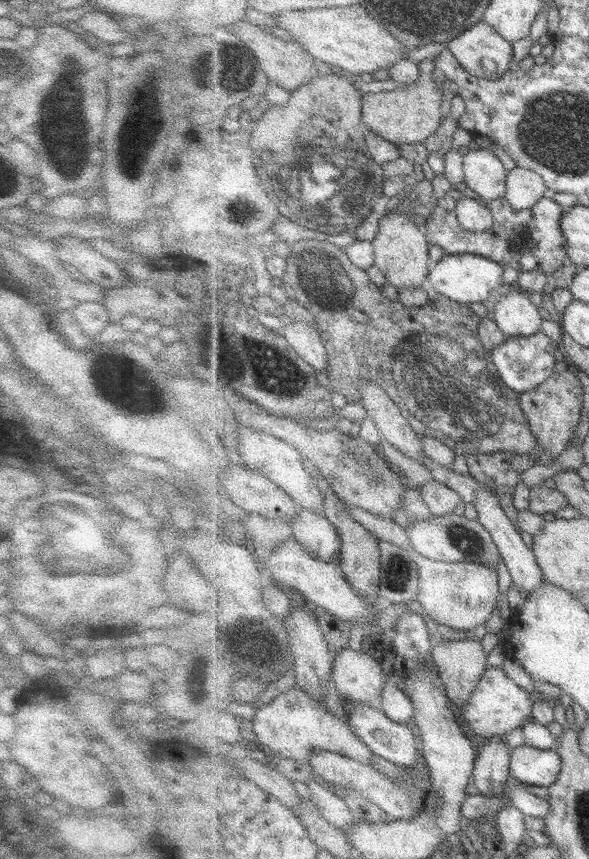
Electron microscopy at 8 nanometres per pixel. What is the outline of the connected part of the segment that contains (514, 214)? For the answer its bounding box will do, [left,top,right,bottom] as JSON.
[427,174,568,275]

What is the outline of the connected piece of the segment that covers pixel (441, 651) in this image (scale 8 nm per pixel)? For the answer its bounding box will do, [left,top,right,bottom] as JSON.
[431,638,487,710]

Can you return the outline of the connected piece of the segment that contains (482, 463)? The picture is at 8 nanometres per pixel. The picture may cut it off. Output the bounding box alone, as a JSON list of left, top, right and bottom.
[466,454,535,531]

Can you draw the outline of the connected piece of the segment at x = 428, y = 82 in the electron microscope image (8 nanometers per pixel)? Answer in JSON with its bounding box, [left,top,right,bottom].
[362,59,443,144]

